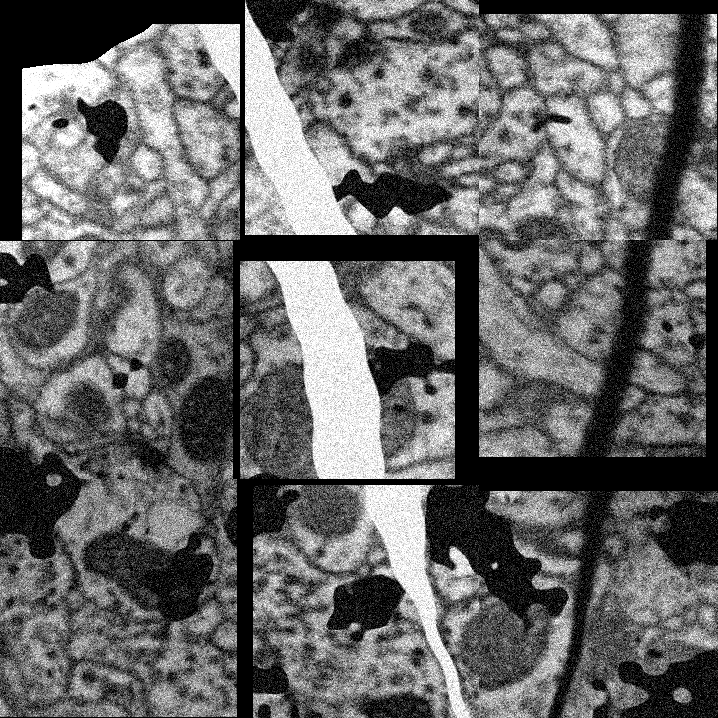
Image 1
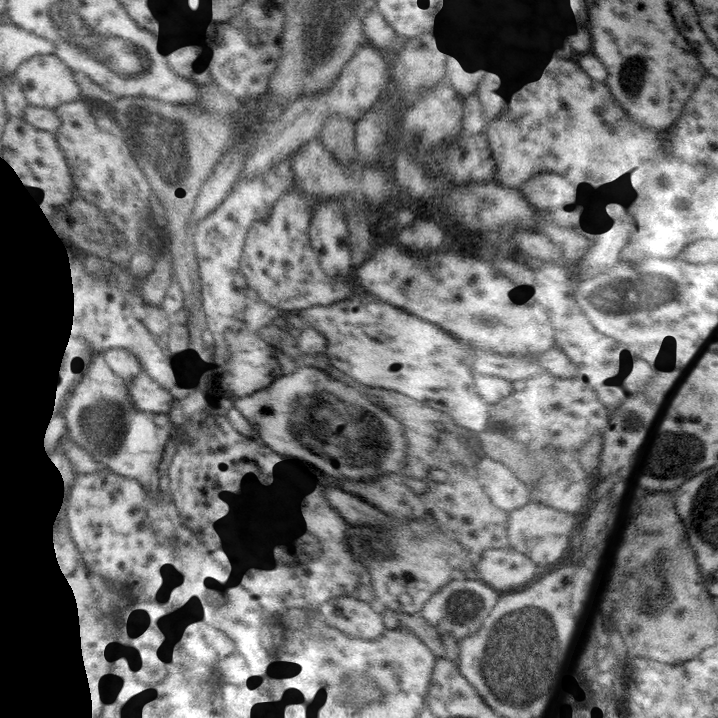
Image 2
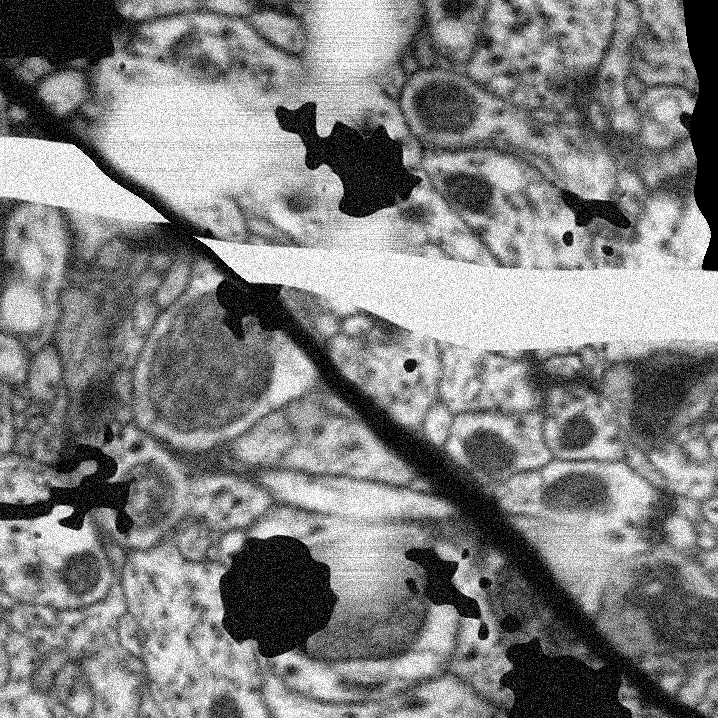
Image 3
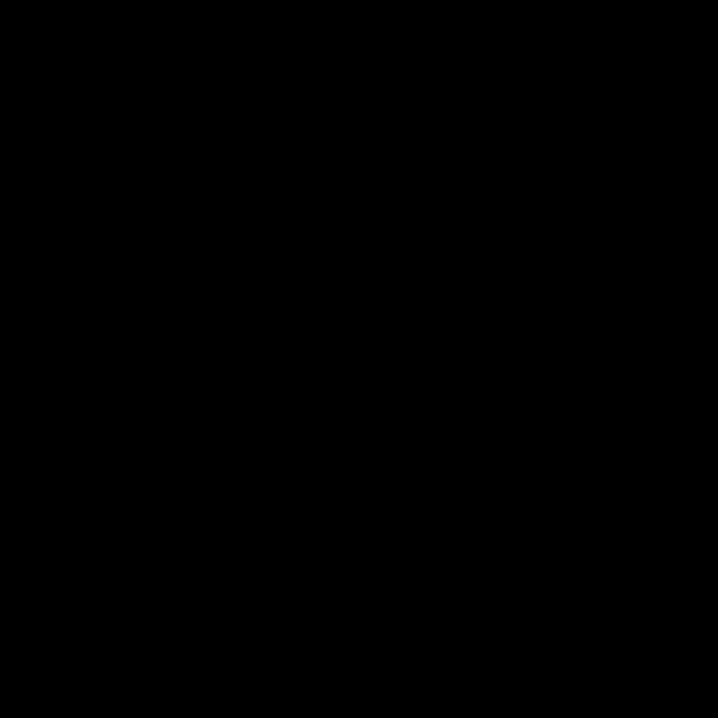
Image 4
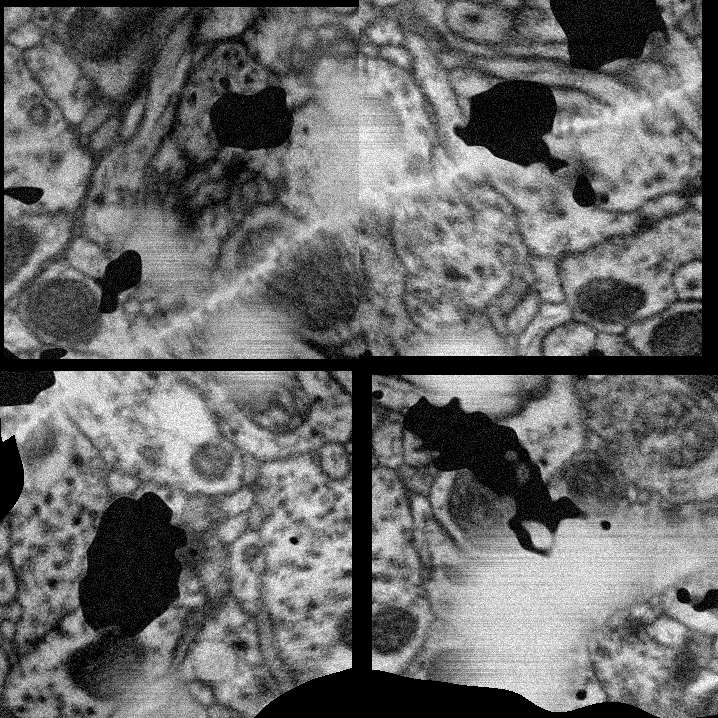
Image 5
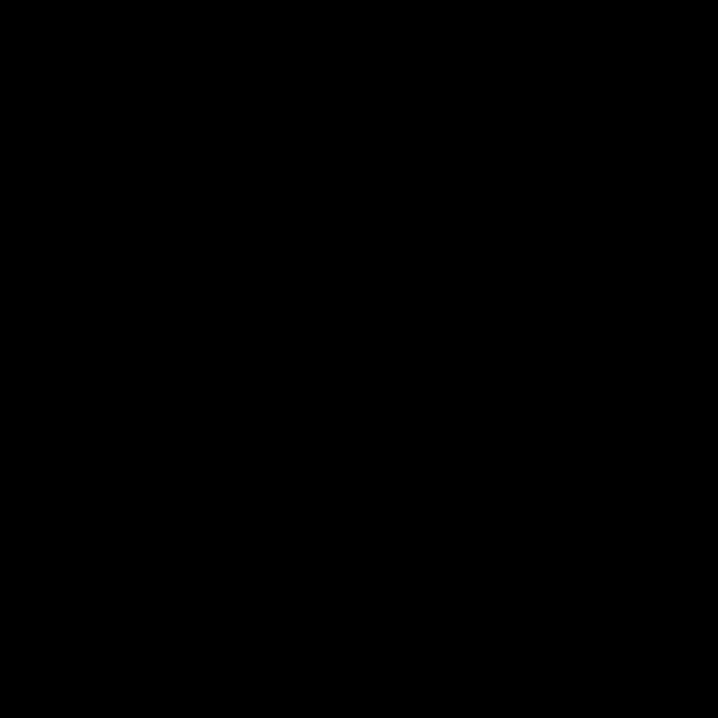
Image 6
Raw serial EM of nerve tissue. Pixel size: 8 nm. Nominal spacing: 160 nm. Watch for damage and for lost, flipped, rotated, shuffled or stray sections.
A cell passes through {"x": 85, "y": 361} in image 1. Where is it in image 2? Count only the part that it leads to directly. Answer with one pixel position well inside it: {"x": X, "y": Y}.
{"x": 100, "y": 413}

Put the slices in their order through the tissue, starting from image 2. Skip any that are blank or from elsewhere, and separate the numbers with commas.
2, 5, 3, 1

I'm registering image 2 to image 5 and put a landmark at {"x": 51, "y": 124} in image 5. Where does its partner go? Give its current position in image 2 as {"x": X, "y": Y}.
{"x": 98, "y": 218}

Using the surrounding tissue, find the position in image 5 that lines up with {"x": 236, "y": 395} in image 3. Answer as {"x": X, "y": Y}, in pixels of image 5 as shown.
{"x": 340, "y": 308}

